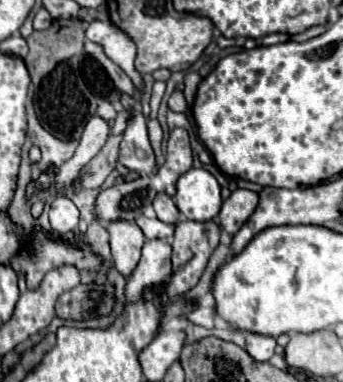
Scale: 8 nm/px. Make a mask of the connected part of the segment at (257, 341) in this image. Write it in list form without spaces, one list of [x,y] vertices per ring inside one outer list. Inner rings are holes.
[[[245,333],[245,341],[247,341],[247,353],[255,359],[255,361],[269,361],[275,353],[275,337],[269,335],[259,335],[259,333]]]

